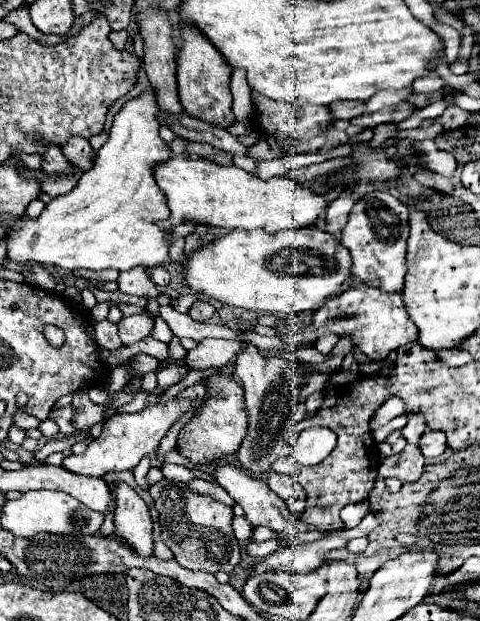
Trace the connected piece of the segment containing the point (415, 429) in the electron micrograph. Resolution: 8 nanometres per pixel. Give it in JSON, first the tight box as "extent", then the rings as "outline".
{"extent":[403,413,427,445],"outline":[[[413,413],[413,415],[409,415],[409,423],[407,423],[407,427],[403,429],[403,437],[407,439],[407,443],[417,445],[419,439],[421,439],[421,433],[423,433],[425,429],[427,429],[427,425],[425,425],[425,421],[423,421],[423,415]]]}

